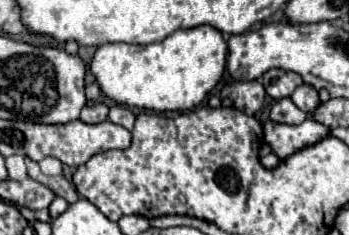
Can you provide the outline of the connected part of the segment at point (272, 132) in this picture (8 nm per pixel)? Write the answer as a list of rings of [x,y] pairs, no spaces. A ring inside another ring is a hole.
[[[306,118],[298,126],[274,124],[270,120],[264,124],[266,142],[272,146],[272,150],[276,152],[276,156],[280,160],[288,158],[290,154],[294,154],[294,152],[298,152],[306,146],[312,146],[312,144],[320,142],[328,134],[330,134],[330,128],[312,120],[312,118]]]

